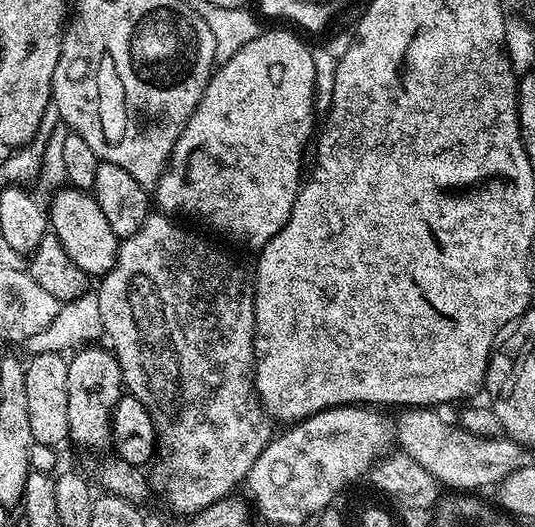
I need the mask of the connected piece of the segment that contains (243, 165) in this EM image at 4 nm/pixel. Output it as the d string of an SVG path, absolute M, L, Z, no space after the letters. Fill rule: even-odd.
M278 26L278 29L275 32L270 32L270 30L264 30L260 35L256 37L252 42L248 42L246 46L241 47L240 50L236 50L236 54L232 54L232 58L228 58L228 62L224 62L223 64L218 64L215 67L210 80L206 84L206 89L204 90L204 94L200 98L200 102L196 106L196 110L193 114L188 118L188 122L182 128L182 133L178 135L176 138L176 142L172 146L172 150L170 151L170 159L166 161L166 169L162 172L162 177L159 178L156 187L153 189L152 196L156 201L157 207L158 204L163 213L173 214L175 217L178 216L191 216L194 220L199 220L202 224L207 224L208 227L211 228L214 232L219 232L222 236L227 236L228 239L231 240L234 244L243 244L246 248L254 248L253 250L261 250L265 244L268 243L269 240L272 239L276 234L280 234L280 230L284 225L288 222L288 218L292 214L292 206L296 202L296 198L298 197L298 189L302 187L304 183L304 168L302 172L302 155L306 152L306 143L311 143L312 137L316 132L316 124L314 128L314 110L316 111L316 103L315 103L315 91L314 91L314 83L316 82L316 69L313 66L312 54L311 54L311 45L306 45L304 41L301 40L300 37L297 36L299 33L297 31L294 32L285 32L285 27Z

